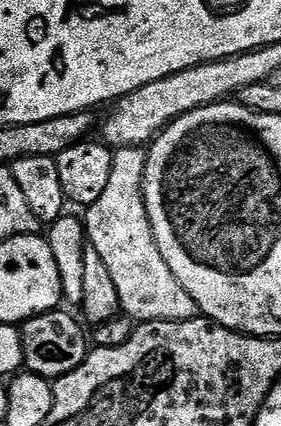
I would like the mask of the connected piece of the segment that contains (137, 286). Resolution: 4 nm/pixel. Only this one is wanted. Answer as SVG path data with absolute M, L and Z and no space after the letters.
M142 148L114 150L113 175L101 199L86 210L85 228L90 248L105 259L113 283L117 283L119 304L124 314L136 317L136 322L184 321L200 316L195 300L181 287L169 271L169 263L161 255L149 223L147 204L143 198L143 176L147 154Z

